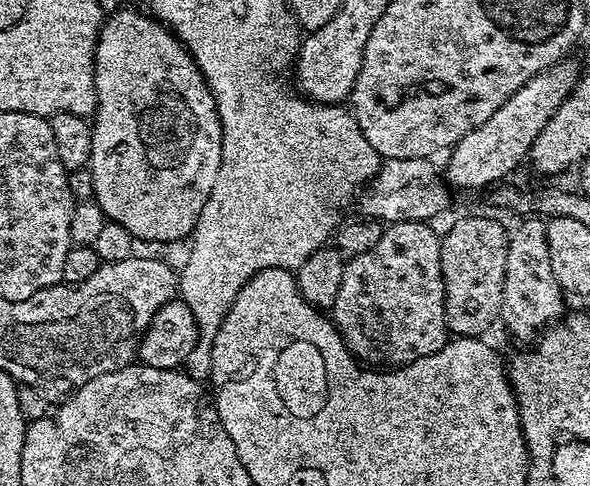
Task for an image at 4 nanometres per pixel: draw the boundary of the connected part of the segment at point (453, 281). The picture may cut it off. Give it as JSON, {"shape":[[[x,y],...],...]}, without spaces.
{"shape":[[[462,217],[440,237],[440,267],[446,296],[446,328],[460,337],[482,337],[490,320],[502,311],[504,271],[508,263],[510,233],[490,217]]]}

